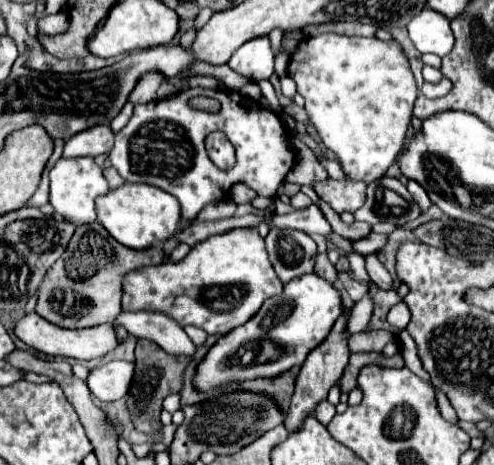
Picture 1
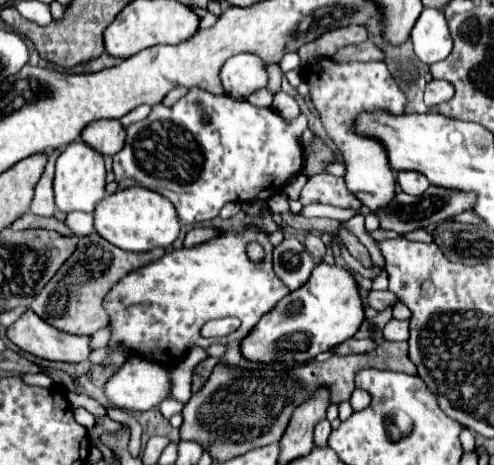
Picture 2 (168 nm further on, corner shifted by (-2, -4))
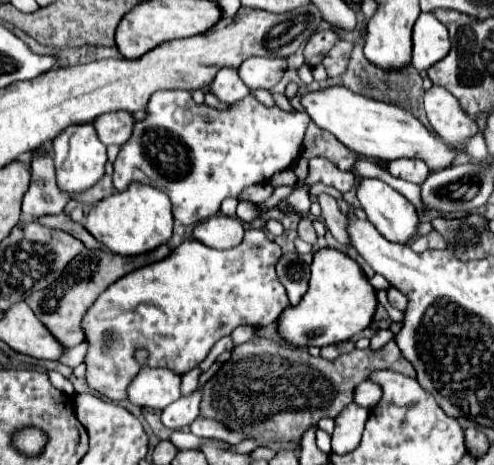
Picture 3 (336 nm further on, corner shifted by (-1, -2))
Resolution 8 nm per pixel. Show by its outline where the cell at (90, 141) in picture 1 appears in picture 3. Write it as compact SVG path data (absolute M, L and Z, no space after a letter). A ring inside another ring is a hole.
M128 111L104 113L94 121L96 133L104 145L124 145L134 129L134 115Z

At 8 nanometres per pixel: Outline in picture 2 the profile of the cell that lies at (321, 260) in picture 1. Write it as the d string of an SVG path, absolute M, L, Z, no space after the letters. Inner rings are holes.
M307 235L307 243L305 243L305 247L307 247L307 251L315 257L315 261L323 261L323 257L325 257L325 245L323 245L323 241L319 239L319 237L313 237L313 235Z

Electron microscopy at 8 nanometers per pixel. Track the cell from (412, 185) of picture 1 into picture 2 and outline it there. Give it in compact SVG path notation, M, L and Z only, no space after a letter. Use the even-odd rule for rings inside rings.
M409 171L409 173L399 173L399 185L401 185L401 189L405 191L405 193L411 193L411 195L421 195L421 193L425 193L425 189L429 187L429 181L427 181L427 177L421 177L419 173L413 173L413 171Z

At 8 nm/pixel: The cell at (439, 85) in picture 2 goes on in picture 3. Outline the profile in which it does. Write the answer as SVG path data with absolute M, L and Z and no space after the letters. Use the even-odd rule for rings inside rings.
M432 87L424 95L424 109L434 131L452 147L462 147L478 133L476 121L460 107L458 99L442 87Z

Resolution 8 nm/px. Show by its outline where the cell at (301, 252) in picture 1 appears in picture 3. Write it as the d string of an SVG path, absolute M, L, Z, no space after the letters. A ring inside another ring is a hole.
M284 253L276 265L276 273L280 283L286 287L290 305L298 305L308 291L310 267L302 261L298 253Z

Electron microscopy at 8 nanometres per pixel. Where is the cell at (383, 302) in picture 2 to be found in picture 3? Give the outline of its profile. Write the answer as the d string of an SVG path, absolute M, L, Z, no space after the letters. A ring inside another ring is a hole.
M390 287L390 289L388 289L388 301L390 301L392 307L396 307L396 309L400 309L400 311L406 311L408 299L406 299L406 295L400 293L396 287Z

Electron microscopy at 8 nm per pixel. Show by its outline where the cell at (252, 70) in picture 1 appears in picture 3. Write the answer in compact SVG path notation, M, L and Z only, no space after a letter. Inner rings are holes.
M220 69L214 81L210 83L210 93L224 103L236 103L248 95L248 87L240 81L238 71Z

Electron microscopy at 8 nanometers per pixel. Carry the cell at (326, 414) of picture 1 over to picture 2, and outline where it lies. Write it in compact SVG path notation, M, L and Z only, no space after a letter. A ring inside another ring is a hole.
M319 421L315 425L315 445L327 445L327 437L331 433L331 423L329 421Z

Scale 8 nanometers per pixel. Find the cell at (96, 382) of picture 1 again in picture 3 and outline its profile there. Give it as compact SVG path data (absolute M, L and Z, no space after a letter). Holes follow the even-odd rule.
M144 367L132 381L132 387L128 387L128 399L132 403L154 411L162 411L180 397L180 377L164 369Z

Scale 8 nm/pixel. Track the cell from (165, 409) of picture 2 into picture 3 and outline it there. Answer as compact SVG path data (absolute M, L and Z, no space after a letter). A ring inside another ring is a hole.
M192 369L188 375L182 377L182 395L190 395L196 387L198 387L198 377L200 377L202 369Z

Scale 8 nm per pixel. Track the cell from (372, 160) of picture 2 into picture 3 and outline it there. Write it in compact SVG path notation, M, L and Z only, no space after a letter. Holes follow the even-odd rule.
M360 179L358 183L358 201L362 205L362 209L366 211L368 219L372 221L372 225L380 231L380 235L392 243L404 243L410 245L416 237L418 237L418 215L414 205L400 195L396 189L388 187L386 183L378 181L378 179Z

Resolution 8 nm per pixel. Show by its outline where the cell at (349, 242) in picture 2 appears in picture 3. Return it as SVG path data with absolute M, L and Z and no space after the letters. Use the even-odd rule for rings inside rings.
M320 193L318 195L318 203L320 203L320 209L322 209L322 219L324 219L324 225L328 227L328 231L332 233L332 237L340 243L348 243L348 233L346 233L346 215L338 209L336 205L336 199L326 195L326 193Z

